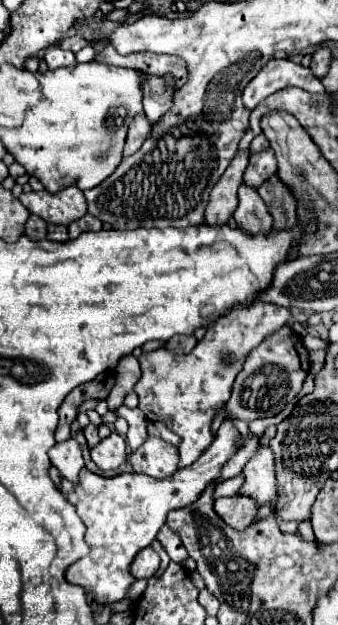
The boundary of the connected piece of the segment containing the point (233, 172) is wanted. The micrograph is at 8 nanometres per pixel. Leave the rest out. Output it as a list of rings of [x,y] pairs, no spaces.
[[[237,152],[235,160],[229,164],[225,174],[211,190],[211,200],[205,210],[207,224],[225,224],[233,210],[237,208],[237,188],[243,182],[243,172],[247,168],[249,152]]]

